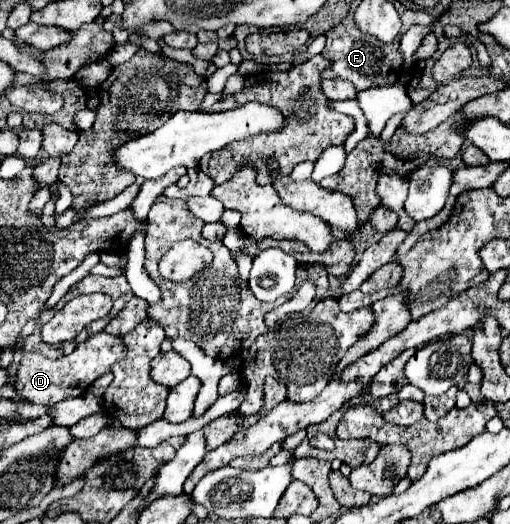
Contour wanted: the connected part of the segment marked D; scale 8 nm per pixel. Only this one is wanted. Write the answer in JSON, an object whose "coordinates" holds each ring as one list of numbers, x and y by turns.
{"coordinates":[[99,332,81,342,71,354,59,360,41,360,39,352,23,352,23,360,17,372,17,390,21,396,33,404,55,404,63,398,83,396,87,386,91,386,99,376,107,374,111,366,127,354,121,338,107,332]]}

